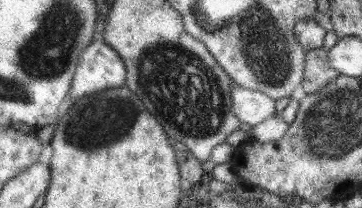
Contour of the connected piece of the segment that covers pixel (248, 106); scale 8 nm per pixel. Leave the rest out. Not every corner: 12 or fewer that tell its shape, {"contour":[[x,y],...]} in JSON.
{"contour":[[231,81],[232,112],[246,125],[275,115],[274,100]]}

